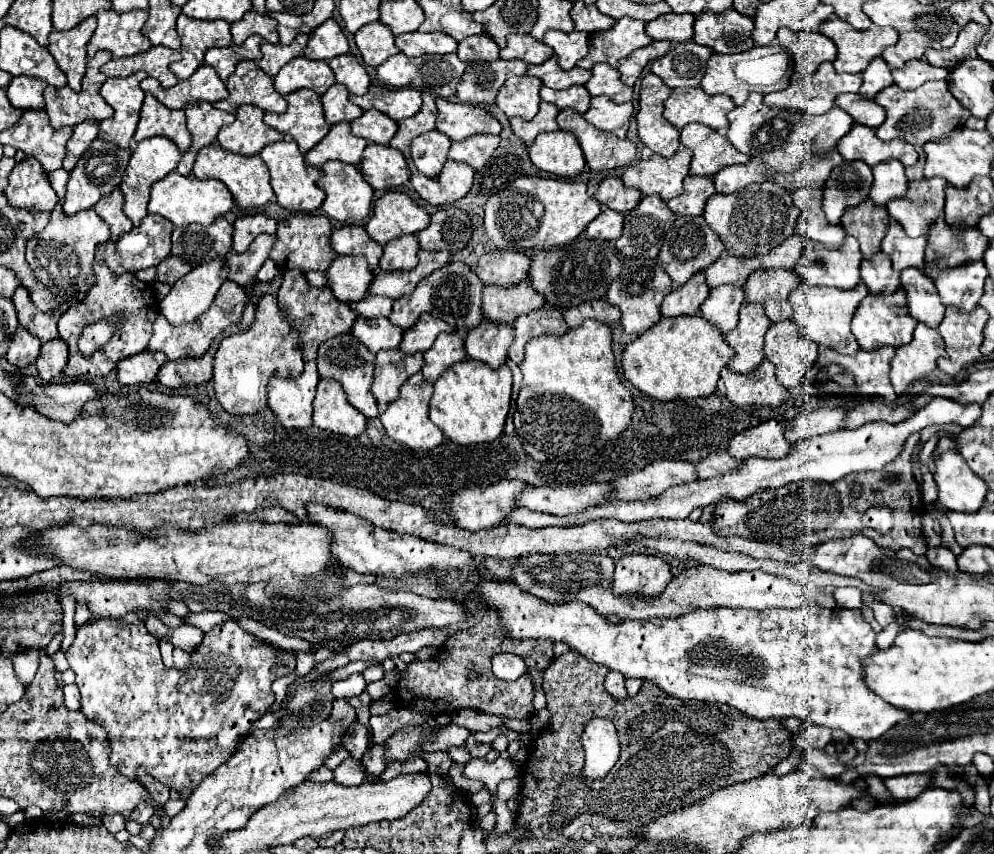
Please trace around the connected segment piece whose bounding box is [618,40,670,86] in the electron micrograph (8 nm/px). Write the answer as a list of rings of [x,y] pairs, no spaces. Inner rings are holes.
[[[658,40],[658,42],[652,42],[650,46],[644,46],[640,50],[634,50],[630,56],[626,56],[624,60],[620,60],[620,66],[618,66],[618,72],[622,74],[622,82],[626,86],[634,86],[634,82],[638,80],[640,72],[644,70],[644,66],[660,56],[664,56],[670,48],[670,42],[668,40]]]

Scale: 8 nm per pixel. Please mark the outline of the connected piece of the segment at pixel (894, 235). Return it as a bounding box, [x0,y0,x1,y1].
[882,220,928,270]

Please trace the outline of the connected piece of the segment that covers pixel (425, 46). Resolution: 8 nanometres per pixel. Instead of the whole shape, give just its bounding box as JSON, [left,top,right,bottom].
[396,32,458,58]

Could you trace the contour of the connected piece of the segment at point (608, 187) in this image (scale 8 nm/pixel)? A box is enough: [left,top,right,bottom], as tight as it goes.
[594,176,642,212]

